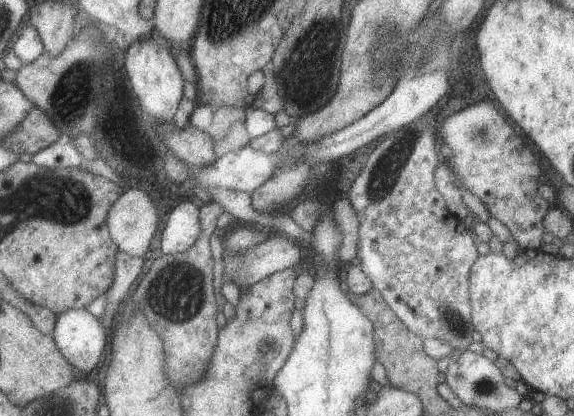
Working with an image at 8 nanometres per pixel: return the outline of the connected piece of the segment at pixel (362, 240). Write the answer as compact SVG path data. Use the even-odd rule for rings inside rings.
M423 117L416 118L408 124L400 126L390 138L382 140L368 156L366 156L366 162L362 166L358 176L352 180L348 192L344 194L346 200L350 202L354 214L358 220L358 239L357 239L357 254L355 261L360 266L360 270L368 280L370 280L371 286L375 289L382 299L386 302L386 305L394 312L394 315L402 322L403 326L406 326L407 330L410 330L412 334L420 336L423 340L432 338L446 342L453 350L463 352L471 344L471 334L474 331L470 320L470 306L468 302L468 276L470 276L470 266L478 254L476 252L476 238L470 232L470 229L463 227L462 222L454 217L446 207L446 202L442 198L442 194L438 192L435 186L434 170L439 164L442 158L439 154L438 148L439 142L436 140L435 131L430 126L426 119Z

